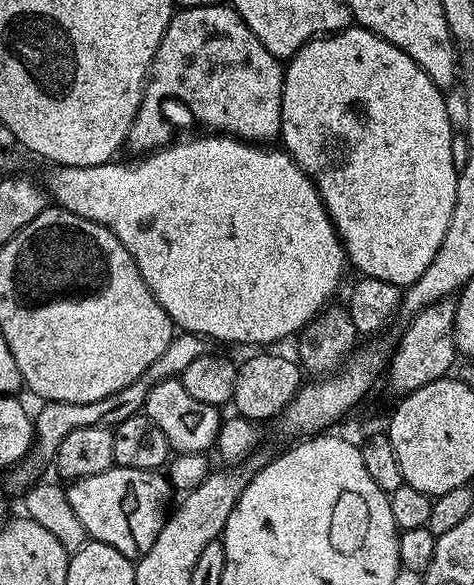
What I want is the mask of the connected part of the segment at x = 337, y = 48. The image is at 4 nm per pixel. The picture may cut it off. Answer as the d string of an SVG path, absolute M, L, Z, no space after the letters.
M350 25L343 31L330 33L324 37L312 39L293 54L293 58L284 64L285 80L283 81L283 97L281 98L281 134L279 136L284 150L309 174L317 185L317 191L325 202L327 213L331 217L337 236L345 247L348 260L361 270L362 276L391 281L391 285L402 289L410 287L431 261L435 261L435 253L439 253L439 245L443 245L443 233L447 233L447 225L451 221L451 213L457 200L457 176L455 161L451 161L451 141L455 134L453 123L449 120L449 111L445 108L442 88L436 87L427 77L427 73L403 49L391 45L383 37L371 33L365 27Z

